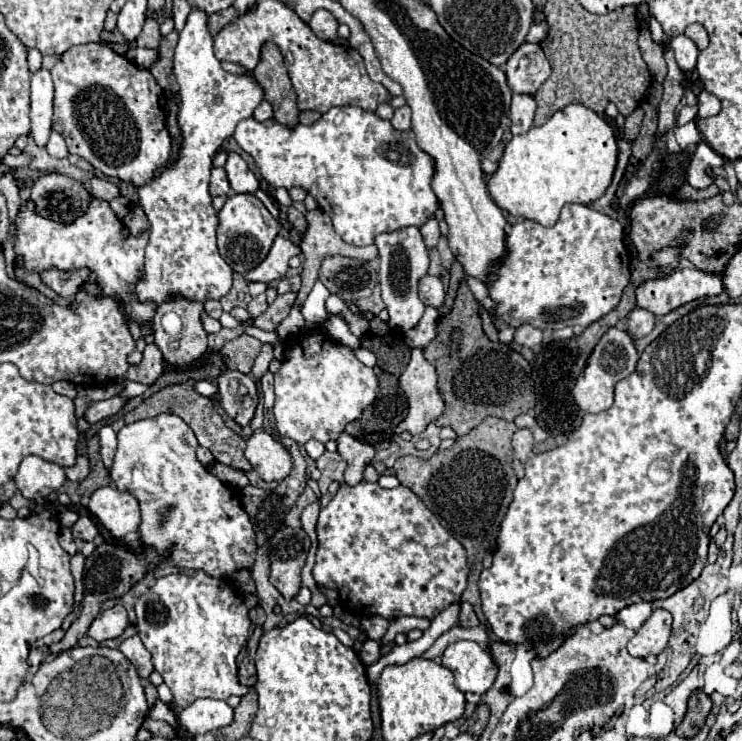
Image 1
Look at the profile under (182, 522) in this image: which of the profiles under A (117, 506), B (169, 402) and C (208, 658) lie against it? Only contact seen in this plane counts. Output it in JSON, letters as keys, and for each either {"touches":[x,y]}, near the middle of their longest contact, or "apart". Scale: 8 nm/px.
{"A":{"touches":[133,497]},"B":{"touches":[172,414]},"C":{"touches":[212,575]}}

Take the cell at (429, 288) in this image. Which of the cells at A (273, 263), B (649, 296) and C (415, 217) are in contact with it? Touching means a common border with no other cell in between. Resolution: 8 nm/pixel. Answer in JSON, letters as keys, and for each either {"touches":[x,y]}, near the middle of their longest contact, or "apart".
{"A":"apart","B":"apart","C":"apart"}

